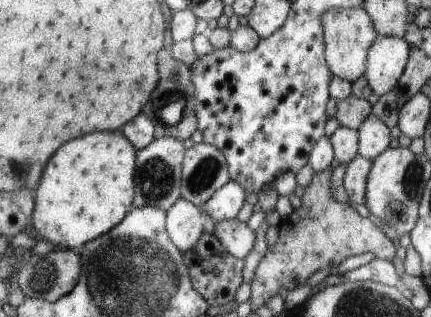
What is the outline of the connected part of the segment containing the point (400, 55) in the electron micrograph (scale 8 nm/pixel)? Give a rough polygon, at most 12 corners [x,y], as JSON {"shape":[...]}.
{"shape":[[378,35],[363,75],[381,97],[401,77],[412,45]]}

